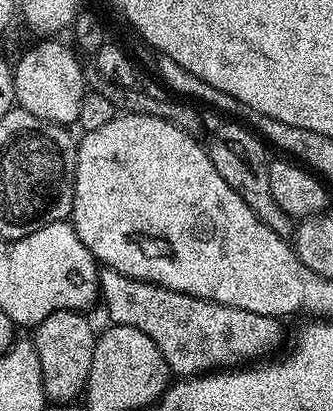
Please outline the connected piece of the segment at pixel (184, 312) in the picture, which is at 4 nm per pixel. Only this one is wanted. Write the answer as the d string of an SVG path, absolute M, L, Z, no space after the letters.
M100 269L99 293L101 306L103 302L108 316L111 317L110 321L117 326L137 328L149 335L153 344L161 348L161 356L165 356L165 364L171 369L172 375L180 379L209 374L220 368L242 367L252 360L262 359L263 350L275 350L283 342L284 323L280 319L261 316L257 312L245 312L245 308L233 308L204 298L194 298L152 282L126 278L116 270Z

